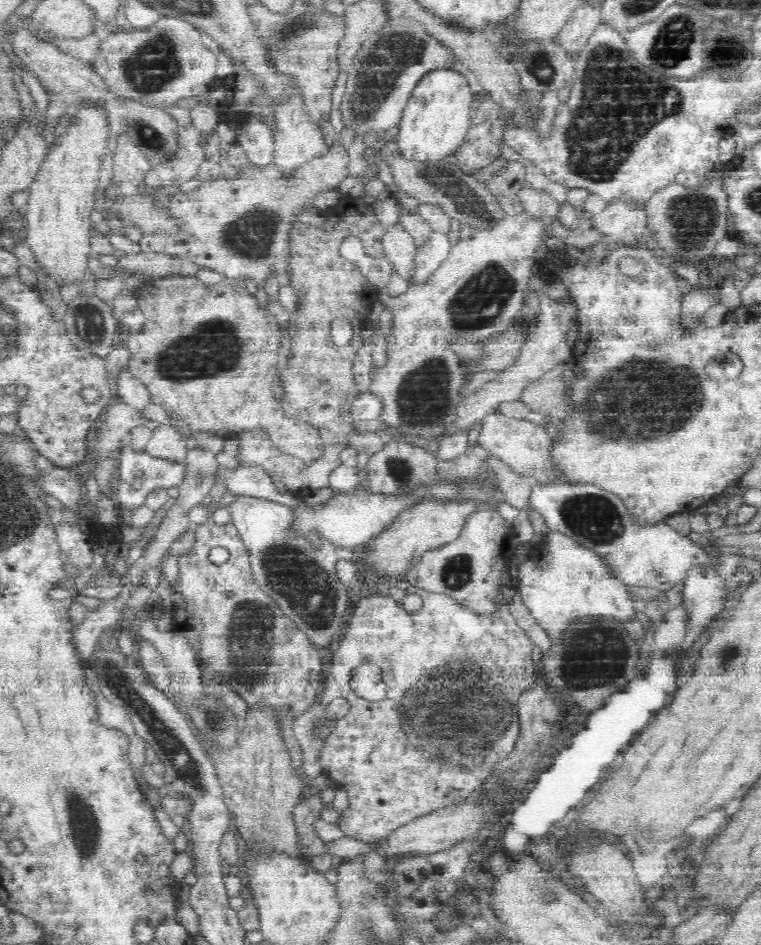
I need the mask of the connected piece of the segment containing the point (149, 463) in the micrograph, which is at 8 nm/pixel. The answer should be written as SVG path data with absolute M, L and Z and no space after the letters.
M129 443L124 444L121 450L121 468L119 470L119 490L116 501L126 510L134 510L145 506L147 496L156 489L168 489L177 486L182 480L184 464L170 463L164 459L152 457L146 453L134 453Z

